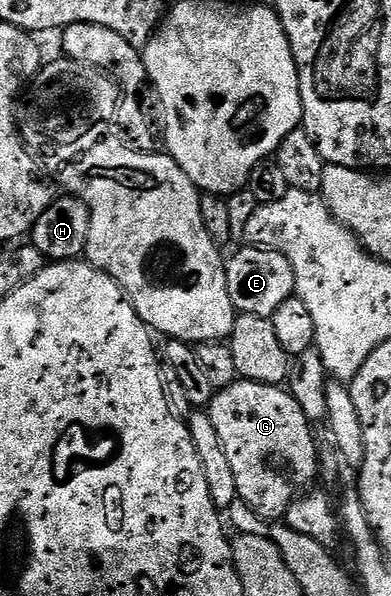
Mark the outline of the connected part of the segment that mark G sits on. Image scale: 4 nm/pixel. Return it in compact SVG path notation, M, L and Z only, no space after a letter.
M236 379L224 386L212 396L209 412L213 419L213 427L221 438L221 447L225 447L225 456L233 467L233 475L237 478L238 500L244 501L259 517L264 517L267 523L275 523L286 518L287 508L291 500L297 496L295 481L299 487L312 484L315 473L320 472L319 450L317 440L311 434L312 422L307 420L305 411L293 399L286 388L277 385L266 385L261 381Z

